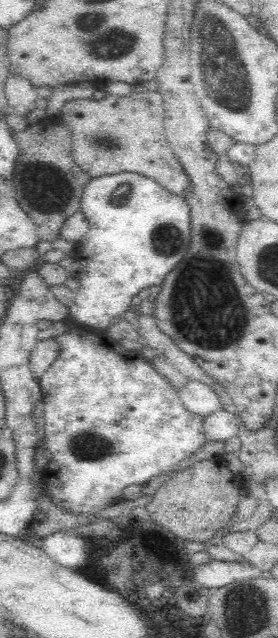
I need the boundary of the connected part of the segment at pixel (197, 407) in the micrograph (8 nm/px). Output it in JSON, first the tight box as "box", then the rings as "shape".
{"box":[180,380,222,418],"shape":[[[189,380],[180,389],[180,400],[188,412],[202,415],[204,418],[211,413],[219,411],[222,407],[220,399],[211,386],[197,380]]]}

